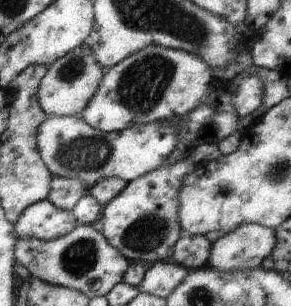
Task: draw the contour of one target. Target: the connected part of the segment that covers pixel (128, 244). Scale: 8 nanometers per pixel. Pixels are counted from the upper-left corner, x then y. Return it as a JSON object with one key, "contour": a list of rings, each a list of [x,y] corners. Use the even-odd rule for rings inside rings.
{"contour":[[[187,153],[184,159],[176,163],[166,159],[158,169],[127,182],[124,191],[103,207],[100,219],[94,225],[95,229],[131,263],[151,265],[170,261],[174,244],[184,234],[178,223],[178,195],[184,177],[190,175],[197,166],[192,155]]]}

